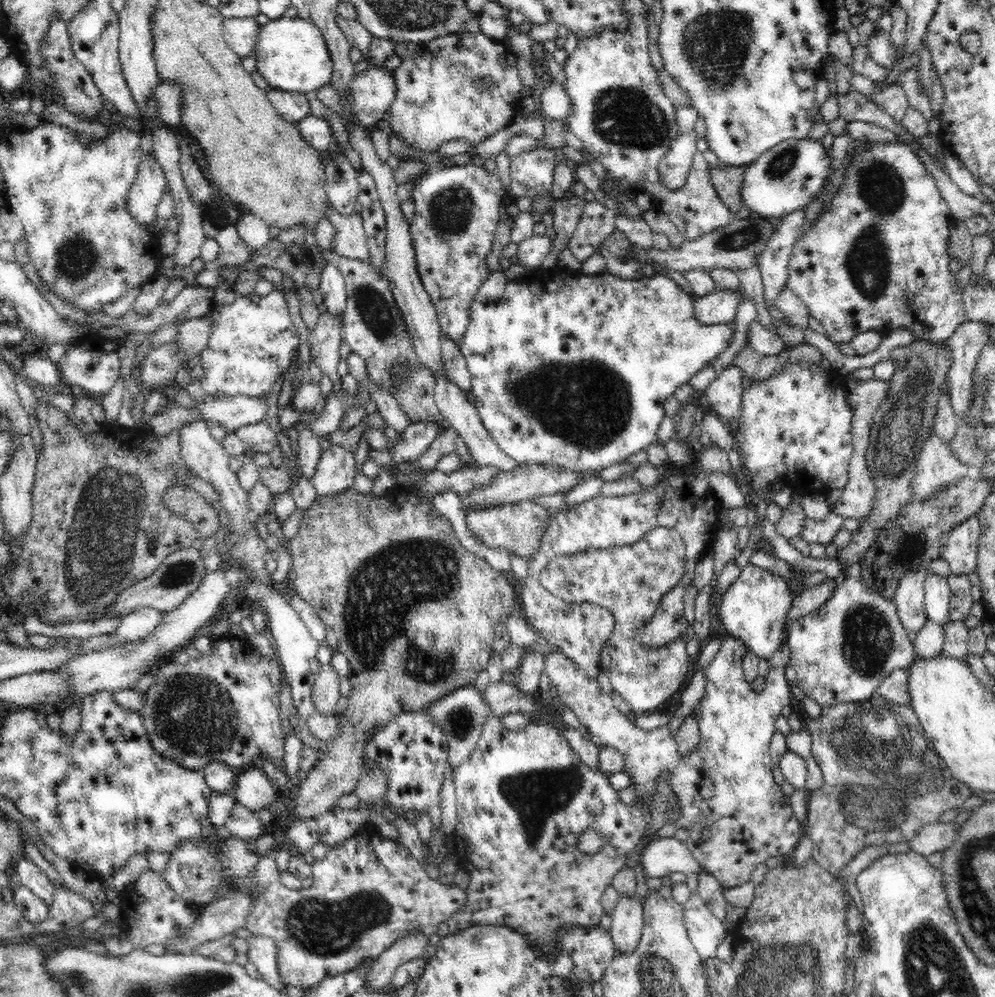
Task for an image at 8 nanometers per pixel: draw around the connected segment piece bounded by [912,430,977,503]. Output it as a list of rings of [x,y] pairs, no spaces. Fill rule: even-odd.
[[[932,430],[932,434],[920,446],[920,460],[912,480],[912,500],[924,503],[930,496],[941,492],[942,487],[956,484],[962,477],[974,476],[977,476],[977,470],[960,462],[950,446]]]

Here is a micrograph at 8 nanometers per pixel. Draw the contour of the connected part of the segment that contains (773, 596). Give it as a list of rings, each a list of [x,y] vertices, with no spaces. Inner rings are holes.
[[[748,563],[723,595],[720,618],[732,637],[739,639],[759,658],[769,660],[786,642],[783,640],[782,628],[792,601],[792,593],[784,578]]]

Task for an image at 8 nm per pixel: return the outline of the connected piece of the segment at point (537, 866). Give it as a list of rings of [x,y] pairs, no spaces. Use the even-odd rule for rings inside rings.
[[[494,715],[484,722],[482,734],[480,734],[480,738],[472,754],[455,768],[454,784],[457,799],[456,811],[458,811],[458,814],[452,837],[456,838],[454,840],[456,852],[458,852],[460,860],[462,860],[464,870],[471,875],[471,879],[466,889],[466,904],[458,912],[454,912],[447,920],[450,933],[464,930],[472,925],[508,926],[525,936],[527,945],[537,952],[539,958],[542,960],[552,960],[558,954],[558,932],[564,926],[598,926],[600,917],[605,914],[601,903],[601,896],[604,894],[604,890],[611,885],[614,875],[618,874],[620,868],[624,868],[626,857],[630,855],[640,842],[642,836],[644,836],[646,826],[650,822],[653,800],[644,802],[642,806],[639,806],[639,804],[635,804],[634,806],[626,805],[620,799],[618,792],[609,783],[608,775],[592,771],[590,767],[586,766],[569,745],[567,738],[554,726],[544,723],[530,723],[520,730],[510,730],[504,728],[499,717]],[[586,829],[596,829],[602,835],[602,839],[604,839],[604,846],[596,854],[588,854],[578,848],[579,836]]]

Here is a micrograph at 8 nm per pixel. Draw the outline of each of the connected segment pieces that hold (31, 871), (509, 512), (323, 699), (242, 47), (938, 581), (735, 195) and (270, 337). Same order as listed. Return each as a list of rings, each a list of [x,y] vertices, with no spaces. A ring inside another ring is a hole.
[[[27,856],[15,861],[15,871],[20,876],[20,885],[29,888],[38,898],[51,905],[57,889],[48,876]]]
[[[524,499],[514,504],[502,504],[500,508],[484,508],[466,512],[466,525],[480,543],[490,549],[506,549],[508,555],[518,555],[528,561],[529,557],[538,553],[543,537],[545,536],[545,523],[549,520],[549,512],[540,504],[530,499]]]
[[[326,664],[319,668],[312,688],[312,702],[314,708],[322,715],[336,715],[338,699],[340,698],[340,674]]]
[[[255,17],[224,19],[224,41],[240,59],[246,58],[252,55],[261,28]]]
[[[928,572],[924,589],[928,620],[945,625],[951,599],[951,589],[947,578]]]
[[[732,166],[711,168],[711,180],[715,191],[733,213],[742,208],[740,188],[743,185],[745,170],[745,167]]]
[[[276,289],[266,296],[257,295],[255,291],[248,295],[236,293],[234,302],[226,306],[216,305],[211,316],[213,316],[212,328],[210,328],[212,334],[197,359],[203,366],[204,374],[200,379],[190,379],[182,384],[188,395],[197,404],[211,396],[246,395],[248,397],[266,397],[267,399],[272,390],[272,384],[279,374],[287,372],[291,358],[298,351],[300,344],[300,337],[292,322],[284,294]]]

